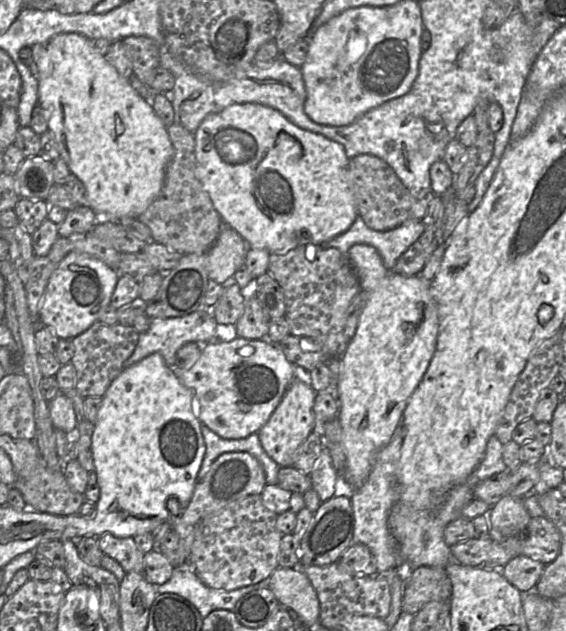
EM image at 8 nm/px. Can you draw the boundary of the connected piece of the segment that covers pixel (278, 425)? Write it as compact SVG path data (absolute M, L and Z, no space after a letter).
M295 378L285 391L280 403L268 421L258 431L263 449L280 467L292 466L294 452L313 431L313 406L316 394L317 392L310 384L302 379Z

